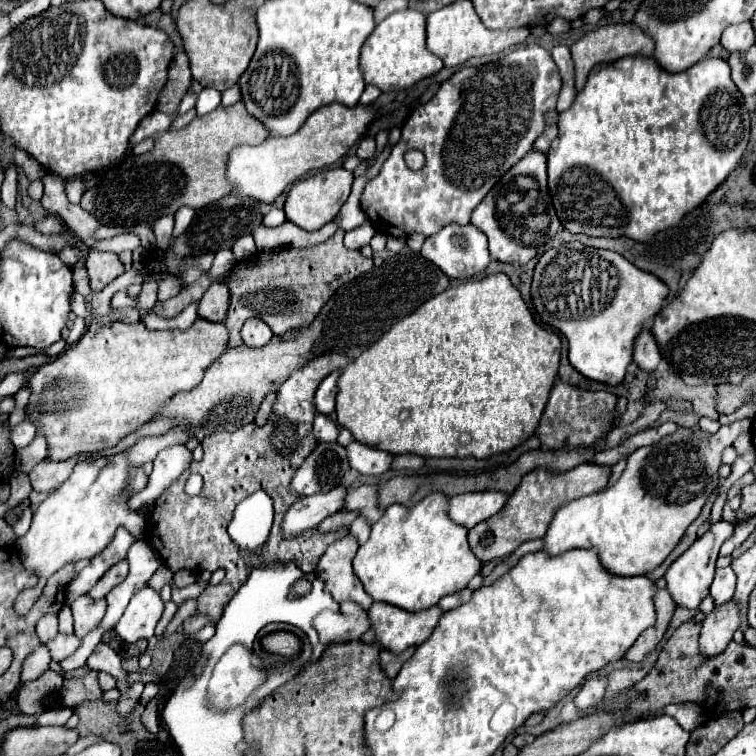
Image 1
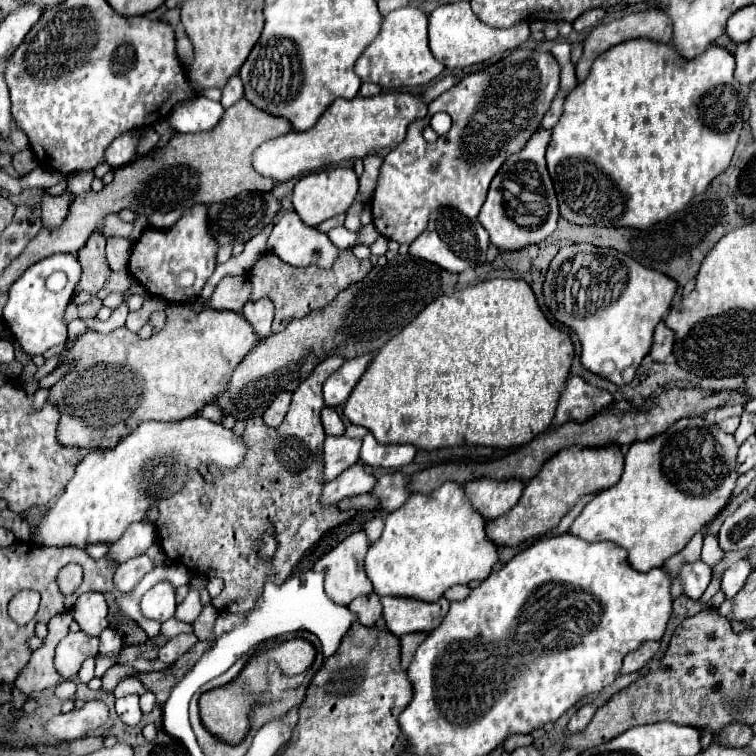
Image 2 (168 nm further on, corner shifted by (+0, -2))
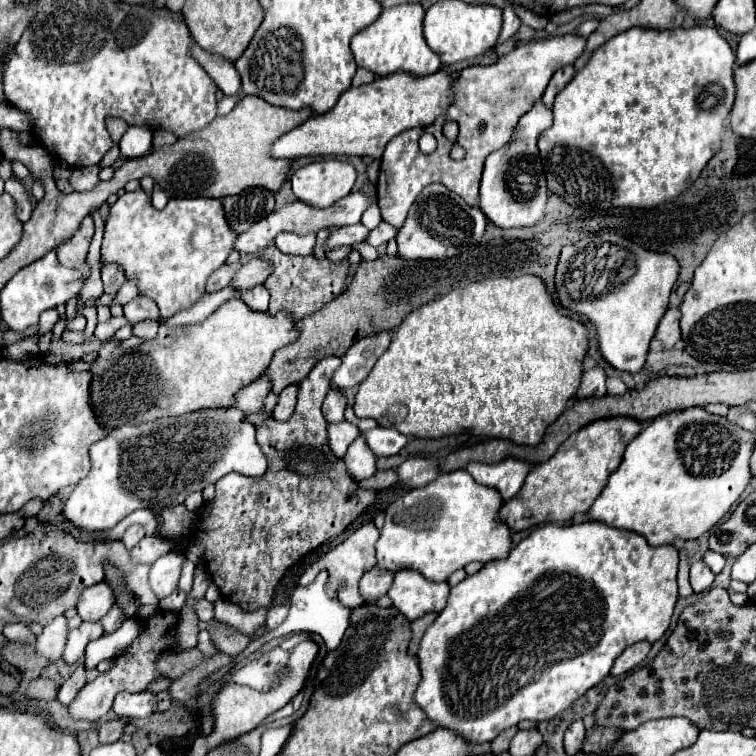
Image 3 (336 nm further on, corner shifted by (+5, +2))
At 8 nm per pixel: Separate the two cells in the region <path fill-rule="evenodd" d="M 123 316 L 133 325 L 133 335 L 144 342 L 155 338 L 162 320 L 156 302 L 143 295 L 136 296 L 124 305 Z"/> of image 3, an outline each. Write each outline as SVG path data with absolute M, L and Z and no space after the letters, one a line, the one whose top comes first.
M143 295L136 296L131 302L124 305L123 316L132 325L147 319L162 320L156 302Z
M147 319L133 324L133 335L141 338L144 342L149 342L155 338L158 333L160 321Z

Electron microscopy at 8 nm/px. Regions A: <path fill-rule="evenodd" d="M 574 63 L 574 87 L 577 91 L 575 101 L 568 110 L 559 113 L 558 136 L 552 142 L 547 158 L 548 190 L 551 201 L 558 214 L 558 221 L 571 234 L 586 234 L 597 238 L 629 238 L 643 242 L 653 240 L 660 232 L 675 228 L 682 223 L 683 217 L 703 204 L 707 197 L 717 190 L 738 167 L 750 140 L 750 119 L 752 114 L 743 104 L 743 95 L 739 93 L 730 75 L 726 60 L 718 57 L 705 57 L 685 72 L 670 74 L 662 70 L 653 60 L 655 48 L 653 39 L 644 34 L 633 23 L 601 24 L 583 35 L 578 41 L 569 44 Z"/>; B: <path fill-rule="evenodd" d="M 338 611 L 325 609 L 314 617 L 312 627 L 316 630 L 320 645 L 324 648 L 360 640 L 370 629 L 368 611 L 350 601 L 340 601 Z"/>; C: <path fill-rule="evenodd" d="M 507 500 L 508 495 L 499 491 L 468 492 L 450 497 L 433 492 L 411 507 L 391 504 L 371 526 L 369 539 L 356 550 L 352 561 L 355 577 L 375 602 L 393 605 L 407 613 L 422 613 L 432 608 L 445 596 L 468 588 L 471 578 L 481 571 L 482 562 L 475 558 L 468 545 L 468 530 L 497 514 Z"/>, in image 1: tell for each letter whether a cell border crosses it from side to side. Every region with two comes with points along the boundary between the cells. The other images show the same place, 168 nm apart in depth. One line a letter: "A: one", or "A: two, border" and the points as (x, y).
A: two, border (651, 57), (626, 56), (610, 63), (598, 64), (588, 74), (584, 86), (577, 92)
B: one
C: two, border (448, 497), (447, 516), (467, 531)

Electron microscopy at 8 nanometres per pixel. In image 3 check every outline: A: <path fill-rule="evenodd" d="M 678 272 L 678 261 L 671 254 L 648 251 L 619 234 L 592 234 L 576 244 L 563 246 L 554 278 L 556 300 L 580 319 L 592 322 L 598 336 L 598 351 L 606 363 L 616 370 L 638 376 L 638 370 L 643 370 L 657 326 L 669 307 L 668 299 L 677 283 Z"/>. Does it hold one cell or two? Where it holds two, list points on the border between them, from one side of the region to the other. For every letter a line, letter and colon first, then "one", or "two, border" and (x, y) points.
A: one

